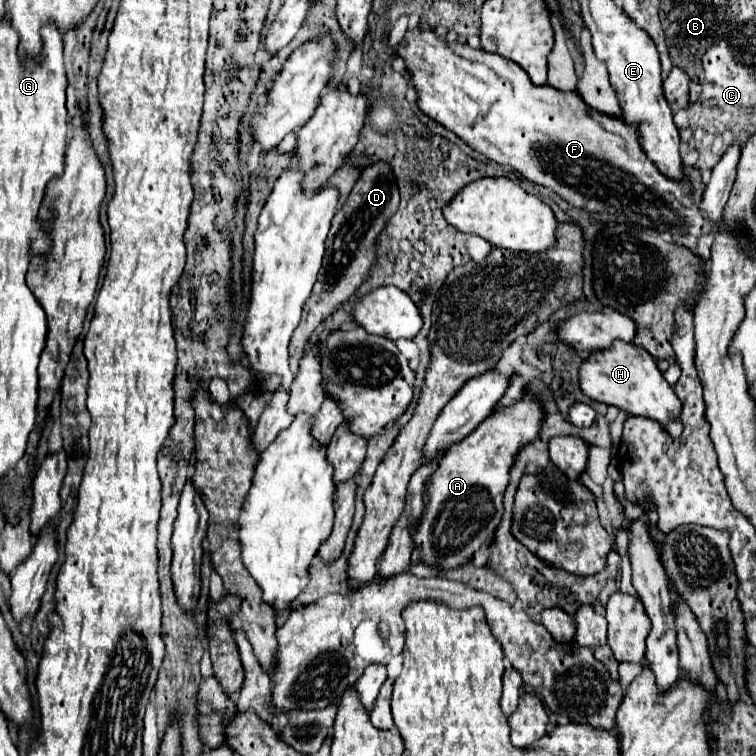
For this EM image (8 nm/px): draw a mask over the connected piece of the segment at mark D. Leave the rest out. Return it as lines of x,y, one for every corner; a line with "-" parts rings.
378,162
378,164
362,170
362,176
356,182
350,198
346,200
344,206
340,206
338,214
332,218
332,228
328,232
324,264
320,268
318,282
314,284
312,294
304,304
302,322
294,330
294,336
290,340
290,364
292,364
294,374
298,372
298,360
302,358
306,342
308,342
310,334
314,332
314,328
322,320
332,316
336,312
336,308
342,302
346,302
368,276
372,262
376,260
376,238
382,232
382,228
386,226
386,220
396,212
398,202
400,202
400,196
398,196
396,178
388,164

